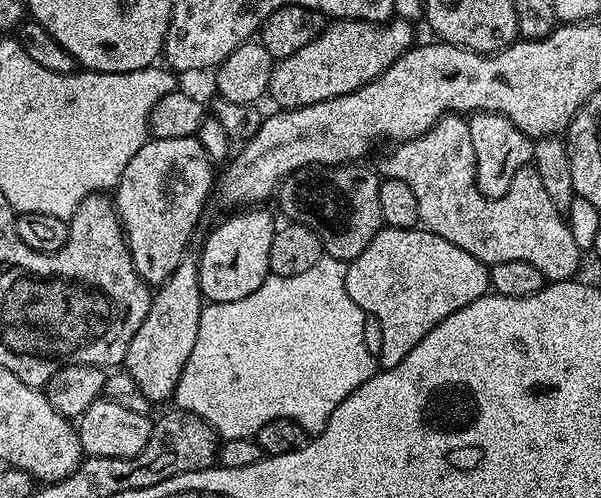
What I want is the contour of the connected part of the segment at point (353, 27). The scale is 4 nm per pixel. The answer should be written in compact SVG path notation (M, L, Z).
M335 19L315 35L315 38L301 47L301 51L293 51L293 55L280 57L274 62L271 70L271 87L269 97L276 101L280 110L300 109L313 103L328 101L341 95L349 95L361 87L365 87L373 79L381 76L390 65L416 44L415 29L410 20L392 19L382 23L374 21L349 21Z

